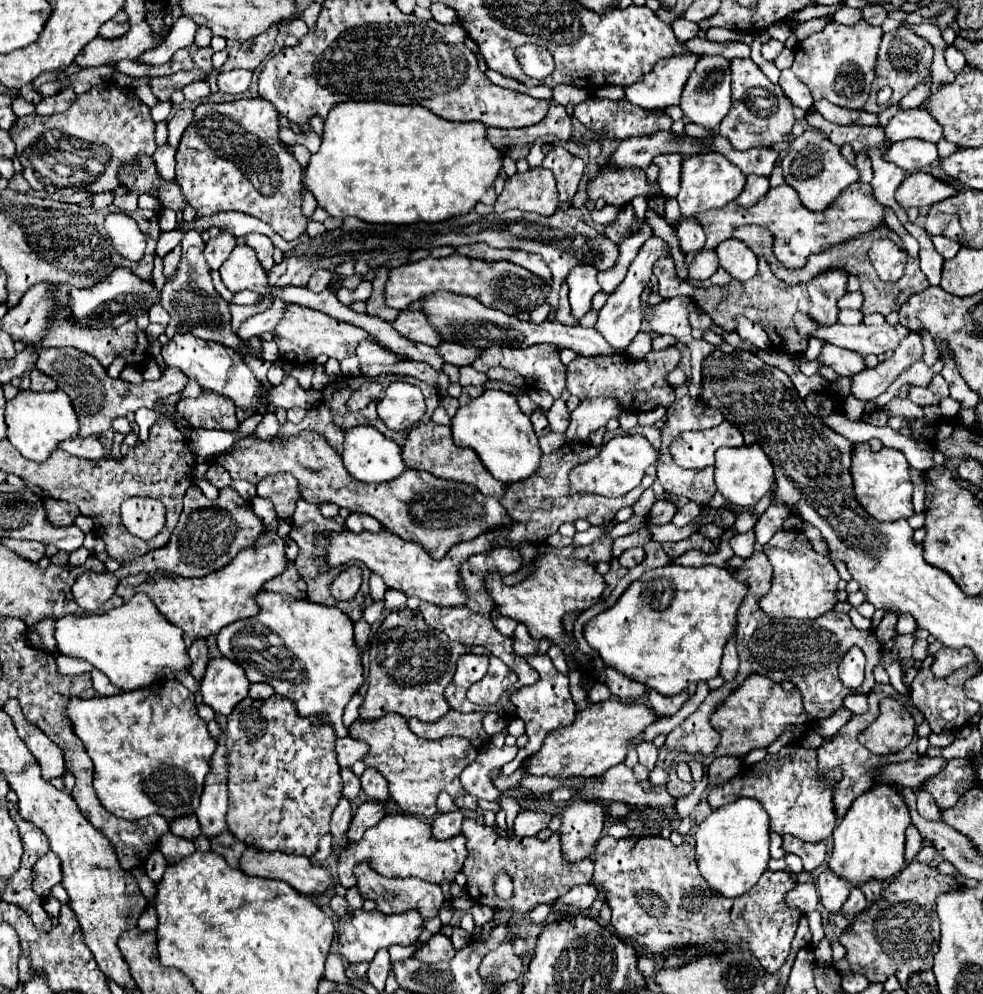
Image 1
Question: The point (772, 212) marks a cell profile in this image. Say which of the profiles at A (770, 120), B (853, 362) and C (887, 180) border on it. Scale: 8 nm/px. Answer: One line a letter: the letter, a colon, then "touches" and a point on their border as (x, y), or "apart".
A: apart
B: apart
C: touches (876, 197)

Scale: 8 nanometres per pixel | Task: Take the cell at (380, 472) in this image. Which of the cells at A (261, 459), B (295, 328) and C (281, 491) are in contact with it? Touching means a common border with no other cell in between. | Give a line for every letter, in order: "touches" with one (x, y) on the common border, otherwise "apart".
A: touches (364, 481)
B: apart
C: apart

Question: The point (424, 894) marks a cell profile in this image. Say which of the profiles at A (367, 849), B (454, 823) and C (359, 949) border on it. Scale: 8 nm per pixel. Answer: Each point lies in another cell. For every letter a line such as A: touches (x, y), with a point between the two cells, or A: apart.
A: touches (389, 876)
B: apart
C: touches (401, 912)

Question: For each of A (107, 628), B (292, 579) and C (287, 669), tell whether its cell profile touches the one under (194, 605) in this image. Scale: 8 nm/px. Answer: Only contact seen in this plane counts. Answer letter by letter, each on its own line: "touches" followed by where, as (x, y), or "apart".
A: touches (167, 619)
B: touches (276, 576)
C: touches (246, 617)

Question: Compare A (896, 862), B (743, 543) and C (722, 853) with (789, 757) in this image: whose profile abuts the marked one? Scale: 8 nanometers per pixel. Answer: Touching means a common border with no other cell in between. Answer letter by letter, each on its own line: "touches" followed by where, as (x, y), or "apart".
A: touches (835, 828)
B: apart
C: touches (757, 801)

